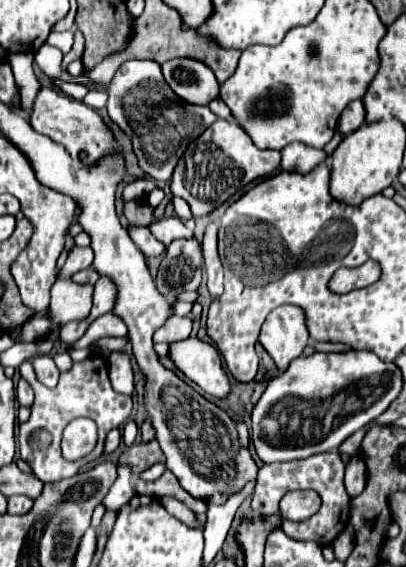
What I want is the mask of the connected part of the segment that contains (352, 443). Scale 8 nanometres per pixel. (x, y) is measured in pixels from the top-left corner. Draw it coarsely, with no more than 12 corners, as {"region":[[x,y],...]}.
{"region":[[360,428],[340,446],[340,452],[354,454],[368,428]]}

